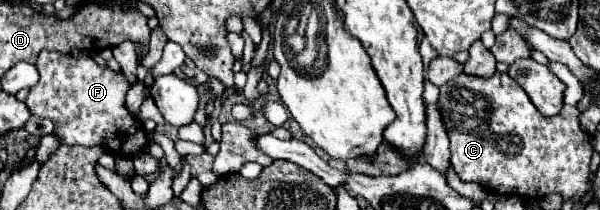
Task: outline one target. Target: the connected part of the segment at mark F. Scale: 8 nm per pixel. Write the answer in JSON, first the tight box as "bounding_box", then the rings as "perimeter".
{"bounding_box":[25,51,147,157],"perimeter":[[[41,51],[37,59],[37,69],[41,79],[29,91],[25,103],[33,115],[55,121],[55,133],[65,145],[101,145],[105,135],[111,133],[113,137],[107,137],[105,143],[111,155],[135,157],[147,145],[143,127],[125,107],[125,93],[131,85],[121,73],[101,69],[89,55],[71,57],[57,55],[55,51]]]}

